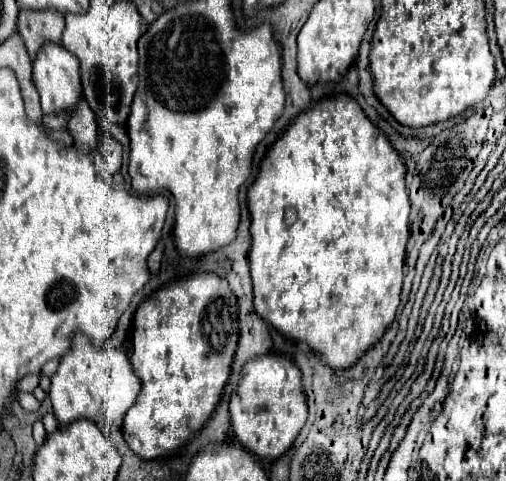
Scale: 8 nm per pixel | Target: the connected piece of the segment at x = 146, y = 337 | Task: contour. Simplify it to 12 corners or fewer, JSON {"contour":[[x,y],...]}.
{"contour":[[196,273],[134,313],[142,381],[122,433],[170,455],[214,413],[238,345],[228,281]]}

